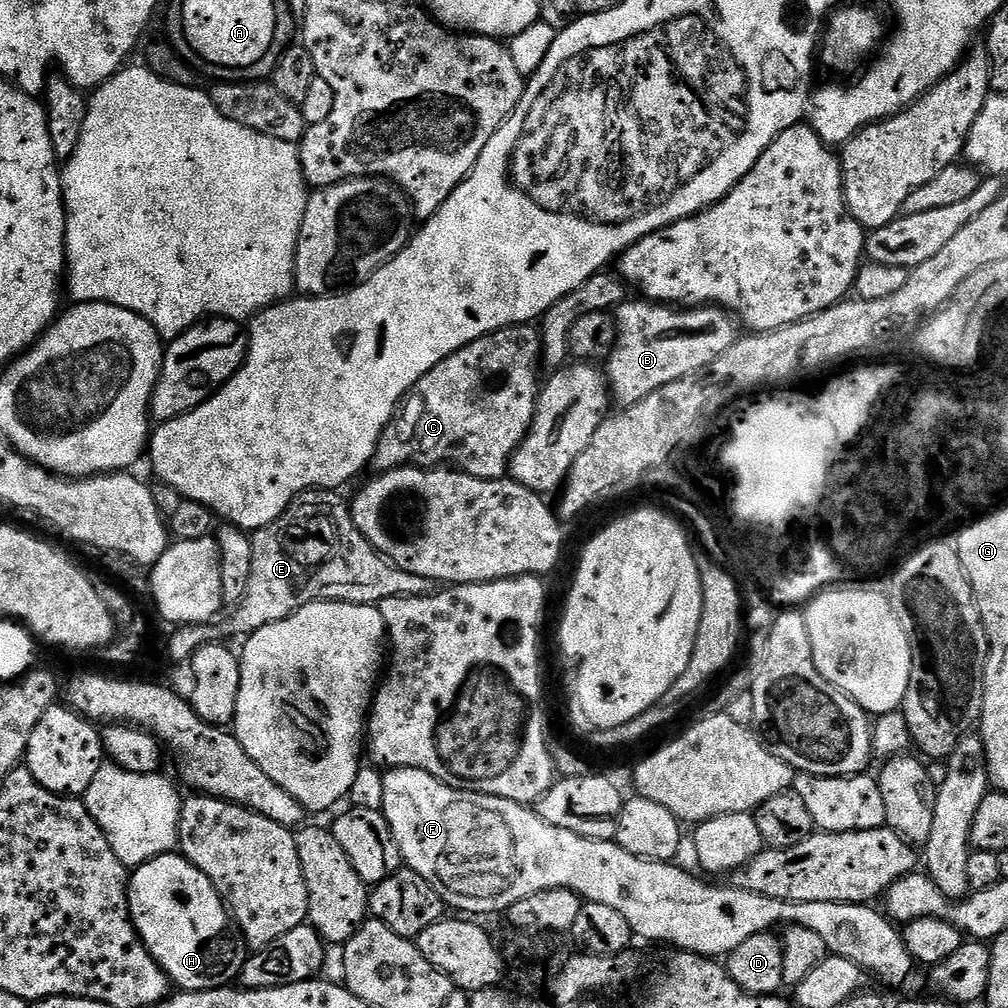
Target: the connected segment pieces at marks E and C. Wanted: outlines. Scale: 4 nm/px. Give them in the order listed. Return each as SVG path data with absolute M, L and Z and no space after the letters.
M336 490L301 492L298 499L289 504L277 520L251 533L254 562L250 566L250 586L246 586L246 594L231 609L232 617L224 624L230 635L247 638L262 630L262 626L293 616L298 609L315 600L345 600L348 604L376 606L386 598L424 596L433 591L433 581L402 570L364 537L362 530L352 524L349 501L343 500L340 494Z
M511 324L505 328L498 329L496 332L486 334L466 346L462 346L457 352L450 354L442 362L438 362L438 366L434 366L429 372L422 374L422 378L418 378L416 385L404 395L404 399L398 405L396 415L384 427L382 434L378 438L376 453L372 455L370 461L371 467L373 469L376 467L376 470L380 472L388 472L391 468L402 468L405 466L435 468L452 462L448 460L460 460L459 467L472 476L477 476L483 480L501 479L509 471L512 456L532 425L532 419L536 413L536 399L539 398L542 387L542 376L540 380L540 372L542 373L542 332L539 327L532 324Z

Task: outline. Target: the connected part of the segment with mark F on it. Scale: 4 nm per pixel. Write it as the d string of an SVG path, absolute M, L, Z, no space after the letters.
M389 768L383 773L384 781L382 782L382 794L384 802L382 811L384 817L388 819L388 825L392 831L392 837L396 840L396 845L400 851L401 861L407 867L415 870L418 874L422 874L422 878L426 878L426 882L434 884L440 891L441 896L449 905L452 904L456 908L461 908L461 913L476 914L472 912L500 912L507 913L508 908L522 898L526 898L530 894L538 894L542 890L550 890L551 888L568 888L571 892L576 892L585 901L593 900L594 902L602 902L604 906L611 906L614 910L618 910L626 922L630 922L633 933L637 937L640 936L644 940L661 940L664 944L673 944L673 949L681 952L693 952L699 956L710 956L713 958L726 958L734 950L738 950L738 946L742 946L742 942L746 942L746 938L754 938L754 934L762 934L769 930L775 929L775 924L779 926L791 926L798 924L803 928L814 930L814 934L822 937L822 942L826 942L829 953L833 956L841 956L850 962L854 962L859 968L863 968L865 973L876 976L881 976L888 984L904 984L912 976L912 967L914 961L912 955L908 953L908 948L904 944L904 938L901 929L883 911L875 912L872 906L868 904L847 904L846 902L794 902L793 900L783 900L782 898L770 898L766 894L754 894L754 890L742 890L741 888L733 888L731 883L724 884L707 884L704 880L699 880L692 872L683 872L679 868L679 863L665 862L663 860L647 860L641 856L630 854L630 850L626 850L621 844L617 844L615 840L595 840L594 838L586 838L574 834L570 830L562 830L558 826L550 826L550 822L546 822L527 804L519 804L513 800L506 798L498 798L491 796L485 792L473 792L471 788L457 786L451 782L445 782L438 779L436 776L431 776L426 770L421 768Z

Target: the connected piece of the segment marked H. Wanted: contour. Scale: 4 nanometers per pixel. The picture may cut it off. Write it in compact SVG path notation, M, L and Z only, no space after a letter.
M182 854L156 856L135 868L128 882L128 915L146 950L177 989L197 992L203 988L223 988L239 977L246 959L246 941L234 927L233 917L210 878Z

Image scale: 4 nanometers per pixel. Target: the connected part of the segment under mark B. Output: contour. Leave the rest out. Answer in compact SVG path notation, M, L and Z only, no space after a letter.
M629 298L624 301L624 303L617 306L614 309L614 317L616 320L616 345L606 357L606 379L608 381L608 387L610 389L611 395L616 396L625 405L632 405L638 403L638 401L646 398L652 392L658 392L660 388L666 386L668 383L672 383L675 380L680 380L686 374L694 374L698 370L702 370L710 362L714 362L714 358L718 358L722 354L726 354L726 350L730 350L730 346L735 344L738 339L738 333L736 333L736 324L738 328L738 320L733 313L729 312L726 308L721 308L719 306L669 306L667 304L662 304L659 302L653 302L647 298L639 298L640 300L635 300L635 298Z

